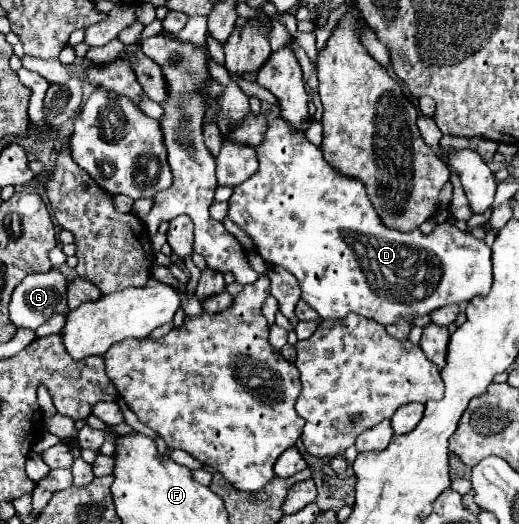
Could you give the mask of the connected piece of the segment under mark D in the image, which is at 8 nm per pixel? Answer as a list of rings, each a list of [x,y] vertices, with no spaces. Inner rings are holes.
[[[278,117],[270,123],[268,131],[266,131],[266,139],[262,143],[262,147],[258,147],[258,161],[260,161],[260,167],[258,171],[246,179],[244,183],[240,183],[238,187],[234,187],[234,193],[228,201],[228,219],[234,221],[242,231],[246,231],[254,245],[256,245],[256,251],[262,255],[262,259],[270,265],[280,265],[284,269],[288,269],[300,283],[300,289],[302,289],[302,301],[306,301],[314,311],[318,311],[318,315],[322,319],[344,319],[350,311],[358,313],[358,315],[364,315],[368,319],[374,319],[382,325],[396,325],[398,321],[408,321],[412,323],[414,319],[422,317],[422,315],[430,315],[432,311],[444,307],[444,305],[460,305],[460,303],[468,303],[472,301],[474,297],[480,297],[480,295],[488,295],[490,289],[492,289],[492,251],[490,247],[476,239],[472,233],[468,231],[462,231],[458,229],[454,223],[446,221],[442,225],[436,225],[434,231],[430,235],[424,235],[420,229],[414,229],[414,231],[396,231],[392,227],[386,227],[384,221],[378,217],[374,205],[370,203],[370,197],[366,193],[366,185],[360,181],[360,179],[352,179],[348,175],[340,175],[326,159],[324,159],[324,153],[320,147],[316,147],[314,143],[310,143],[306,139],[306,135],[302,131],[296,131],[290,123],[286,123],[286,119]]]

